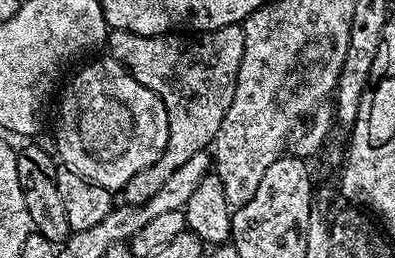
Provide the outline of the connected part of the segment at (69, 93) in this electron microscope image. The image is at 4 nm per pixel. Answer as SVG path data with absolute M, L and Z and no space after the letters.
M104 57L85 64L64 85L59 95L59 112L55 115L55 147L63 158L62 166L101 185L106 191L122 192L133 173L141 173L154 165L157 157L161 157L168 137L169 121L165 105L113 58Z

